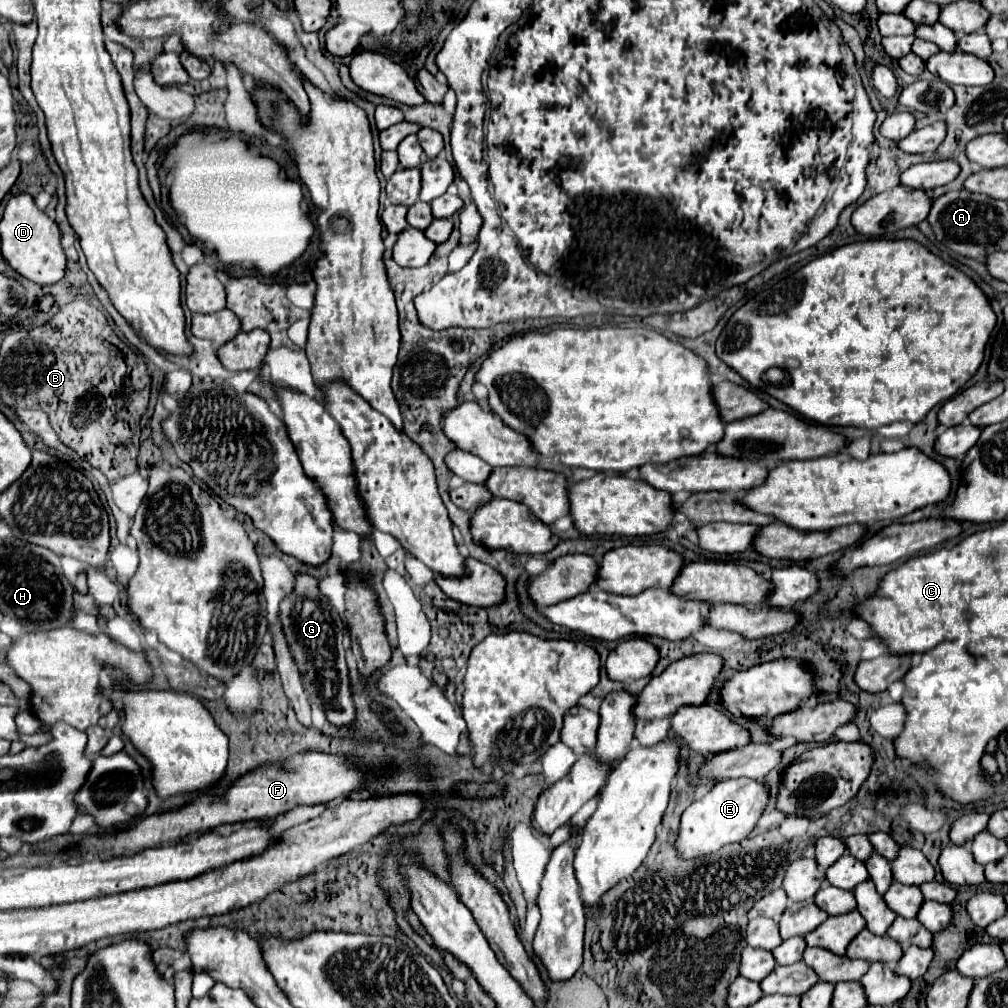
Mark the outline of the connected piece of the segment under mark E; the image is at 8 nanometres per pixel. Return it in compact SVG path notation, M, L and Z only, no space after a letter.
M744 778L718 782L710 788L710 792L704 798L692 802L684 810L674 850L682 860L696 860L718 852L726 844L740 842L752 832L766 804L768 804L768 788L762 782Z

